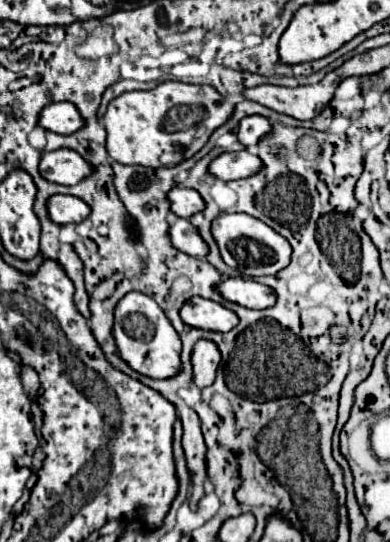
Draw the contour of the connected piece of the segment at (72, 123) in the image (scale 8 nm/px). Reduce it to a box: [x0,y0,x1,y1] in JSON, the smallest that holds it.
[39,102,85,134]

